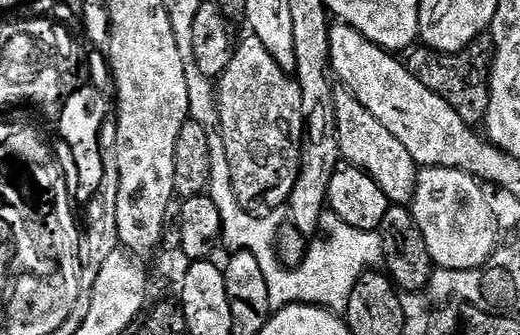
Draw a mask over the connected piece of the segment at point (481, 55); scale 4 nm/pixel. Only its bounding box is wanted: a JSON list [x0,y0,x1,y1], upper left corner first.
[407,38,493,124]

